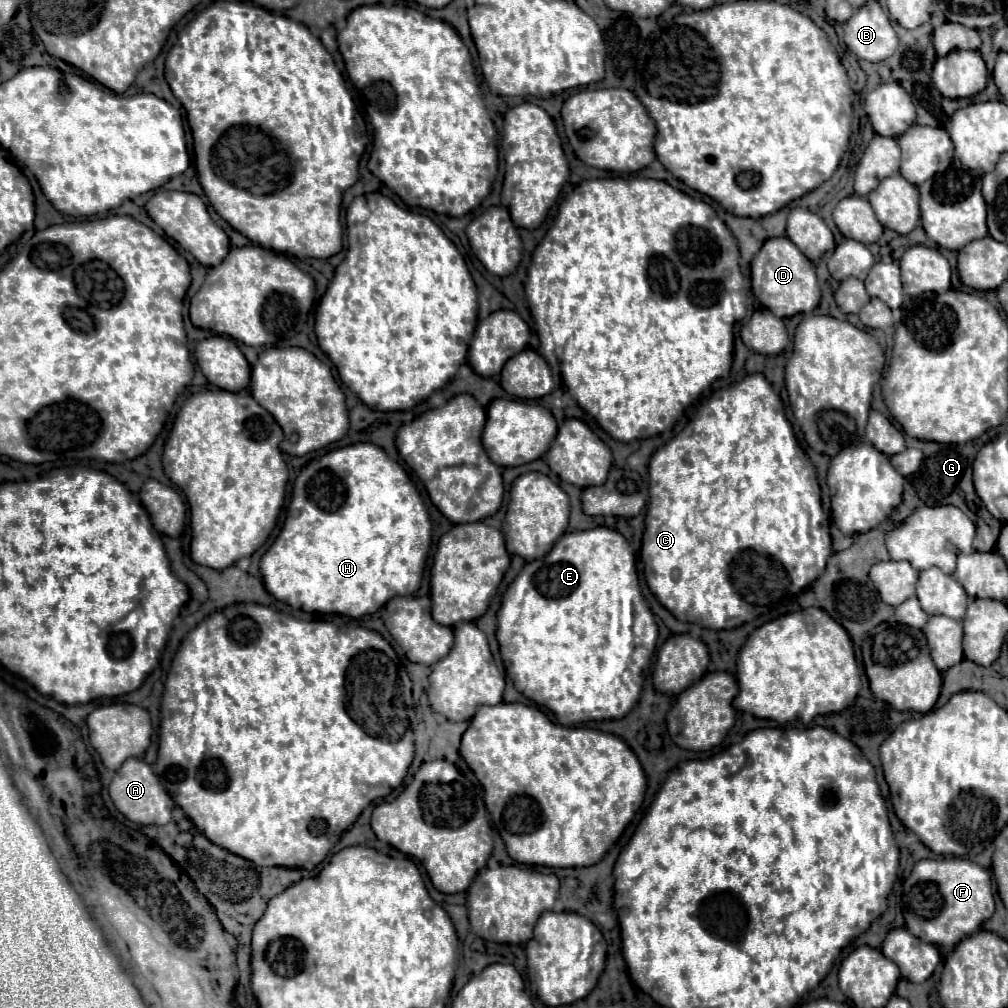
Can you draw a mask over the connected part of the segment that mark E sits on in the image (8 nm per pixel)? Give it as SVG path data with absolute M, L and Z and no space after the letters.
M594 527L588 531L568 531L564 533L554 549L544 555L542 559L536 559L532 563L526 563L520 575L508 585L506 593L502 595L502 603L498 609L498 629L496 639L500 643L500 655L506 667L508 677L514 681L514 687L534 703L550 709L562 725L576 725L584 721L602 721L602 719L622 719L634 705L636 705L645 672L648 669L650 658L656 650L658 639L658 627L654 621L654 615L642 596L638 575L636 575L636 556L630 543L614 529L608 527Z

